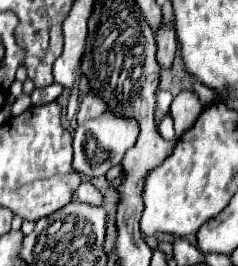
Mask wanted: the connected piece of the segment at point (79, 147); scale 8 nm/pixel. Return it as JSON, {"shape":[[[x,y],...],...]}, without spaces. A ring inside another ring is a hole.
{"shape":[[[105,111],[103,115],[99,115],[97,119],[91,119],[83,125],[77,127],[75,135],[73,135],[73,147],[75,147],[75,155],[73,155],[73,169],[85,177],[85,179],[91,179],[91,177],[103,177],[113,165],[119,165],[123,155],[127,153],[127,149],[131,149],[137,141],[137,135],[139,135],[139,127],[135,125],[135,119],[125,119],[125,117],[117,117],[113,115],[111,111]],[[89,137],[95,137],[97,141],[97,149],[95,149],[95,155],[91,159],[87,159],[85,155],[85,141]]]}

